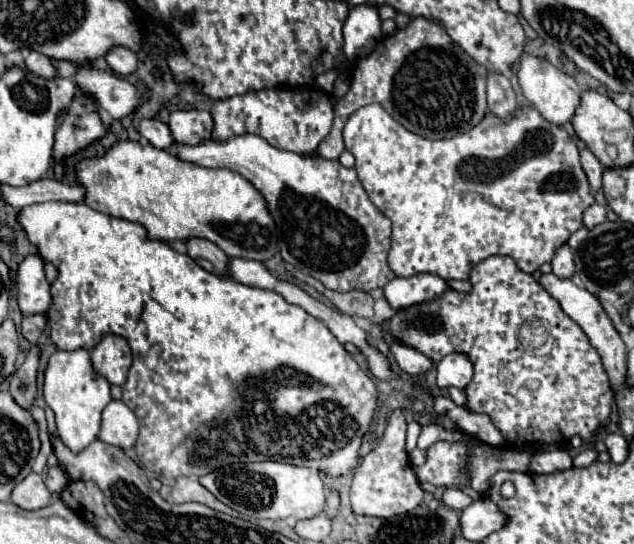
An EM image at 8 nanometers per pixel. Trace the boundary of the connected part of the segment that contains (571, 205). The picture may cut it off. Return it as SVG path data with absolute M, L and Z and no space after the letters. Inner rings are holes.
M369 104L369 106L363 106L361 110L357 110L355 114L351 114L349 122L345 124L343 128L343 138L345 138L345 148L355 156L355 170L357 170L357 176L369 196L369 200L391 220L393 224L393 234L391 234L391 252L389 252L389 268L393 270L395 276L401 276L401 278L409 278L409 276L415 276L419 272L431 272L431 274L437 274L441 276L443 280L467 280L473 266L477 266L479 262L483 262L485 258L489 256L511 256L517 264L519 270L527 272L527 274L533 274L535 270L539 270L541 264L545 262L551 262L555 252L567 242L567 238L579 230L583 226L581 222L581 214L585 212L585 208L589 208L595 198L589 190L589 182L585 178L585 172L581 168L581 162L579 162L579 150L577 150L577 144L573 142L573 138L563 130L563 128L557 128L555 124L547 122L545 118L541 118L541 114L533 108L533 106L523 106L523 108L517 108L517 112L513 116L509 116L507 120L497 120L495 116L487 114L485 120L481 124L477 124L473 130L465 132L465 134L459 134L457 138L443 138L443 140L429 140L429 138L421 138L419 134L413 134L411 130L405 130L405 126L401 126L393 116L389 116L379 104ZM477 186L483 186L481 192L477 192ZM497 198L509 198L509 210L503 210L499 208L501 204L497 202Z

